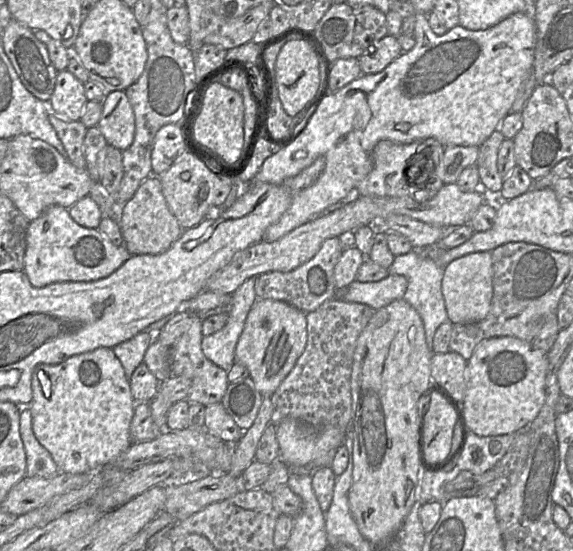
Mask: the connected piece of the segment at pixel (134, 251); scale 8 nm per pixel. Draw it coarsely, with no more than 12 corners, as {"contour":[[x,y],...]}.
{"contour":[[158,176],[123,205],[120,230],[131,256],[160,254],[183,228]]}

